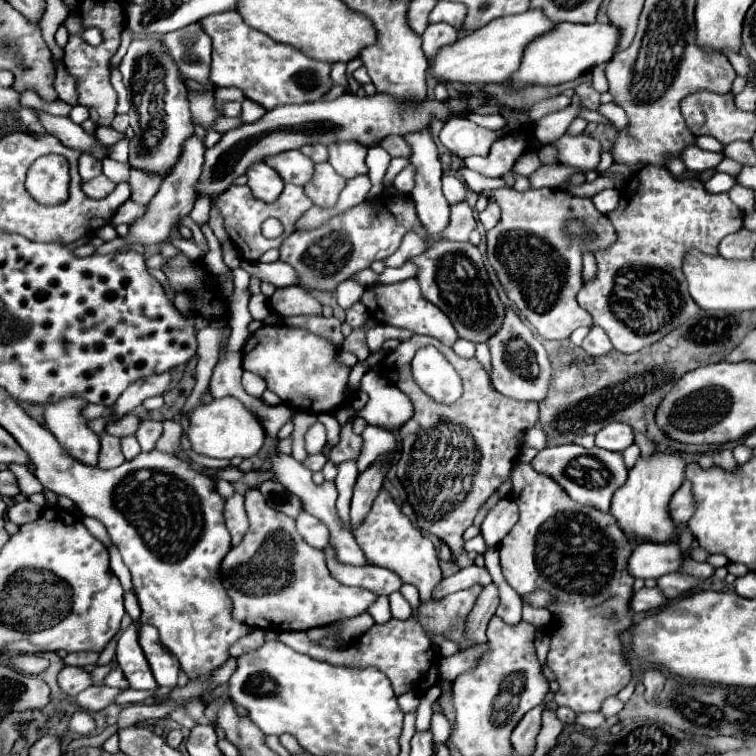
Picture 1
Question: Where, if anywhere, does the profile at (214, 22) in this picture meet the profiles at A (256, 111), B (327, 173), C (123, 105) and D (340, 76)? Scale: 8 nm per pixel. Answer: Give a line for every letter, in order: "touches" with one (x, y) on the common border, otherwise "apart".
A: touches (256, 103)
B: apart
C: apart
D: touches (329, 76)

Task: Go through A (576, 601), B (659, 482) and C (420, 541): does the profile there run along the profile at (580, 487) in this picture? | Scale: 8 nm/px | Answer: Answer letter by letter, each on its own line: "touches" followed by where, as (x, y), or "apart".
A: touches (565, 491)
B: touches (617, 489)
C: apart

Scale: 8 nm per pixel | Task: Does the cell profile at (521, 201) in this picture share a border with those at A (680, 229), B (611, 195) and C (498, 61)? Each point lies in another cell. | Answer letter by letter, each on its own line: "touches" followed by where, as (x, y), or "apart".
A: touches (614, 231)
B: touches (596, 207)
C: apart

